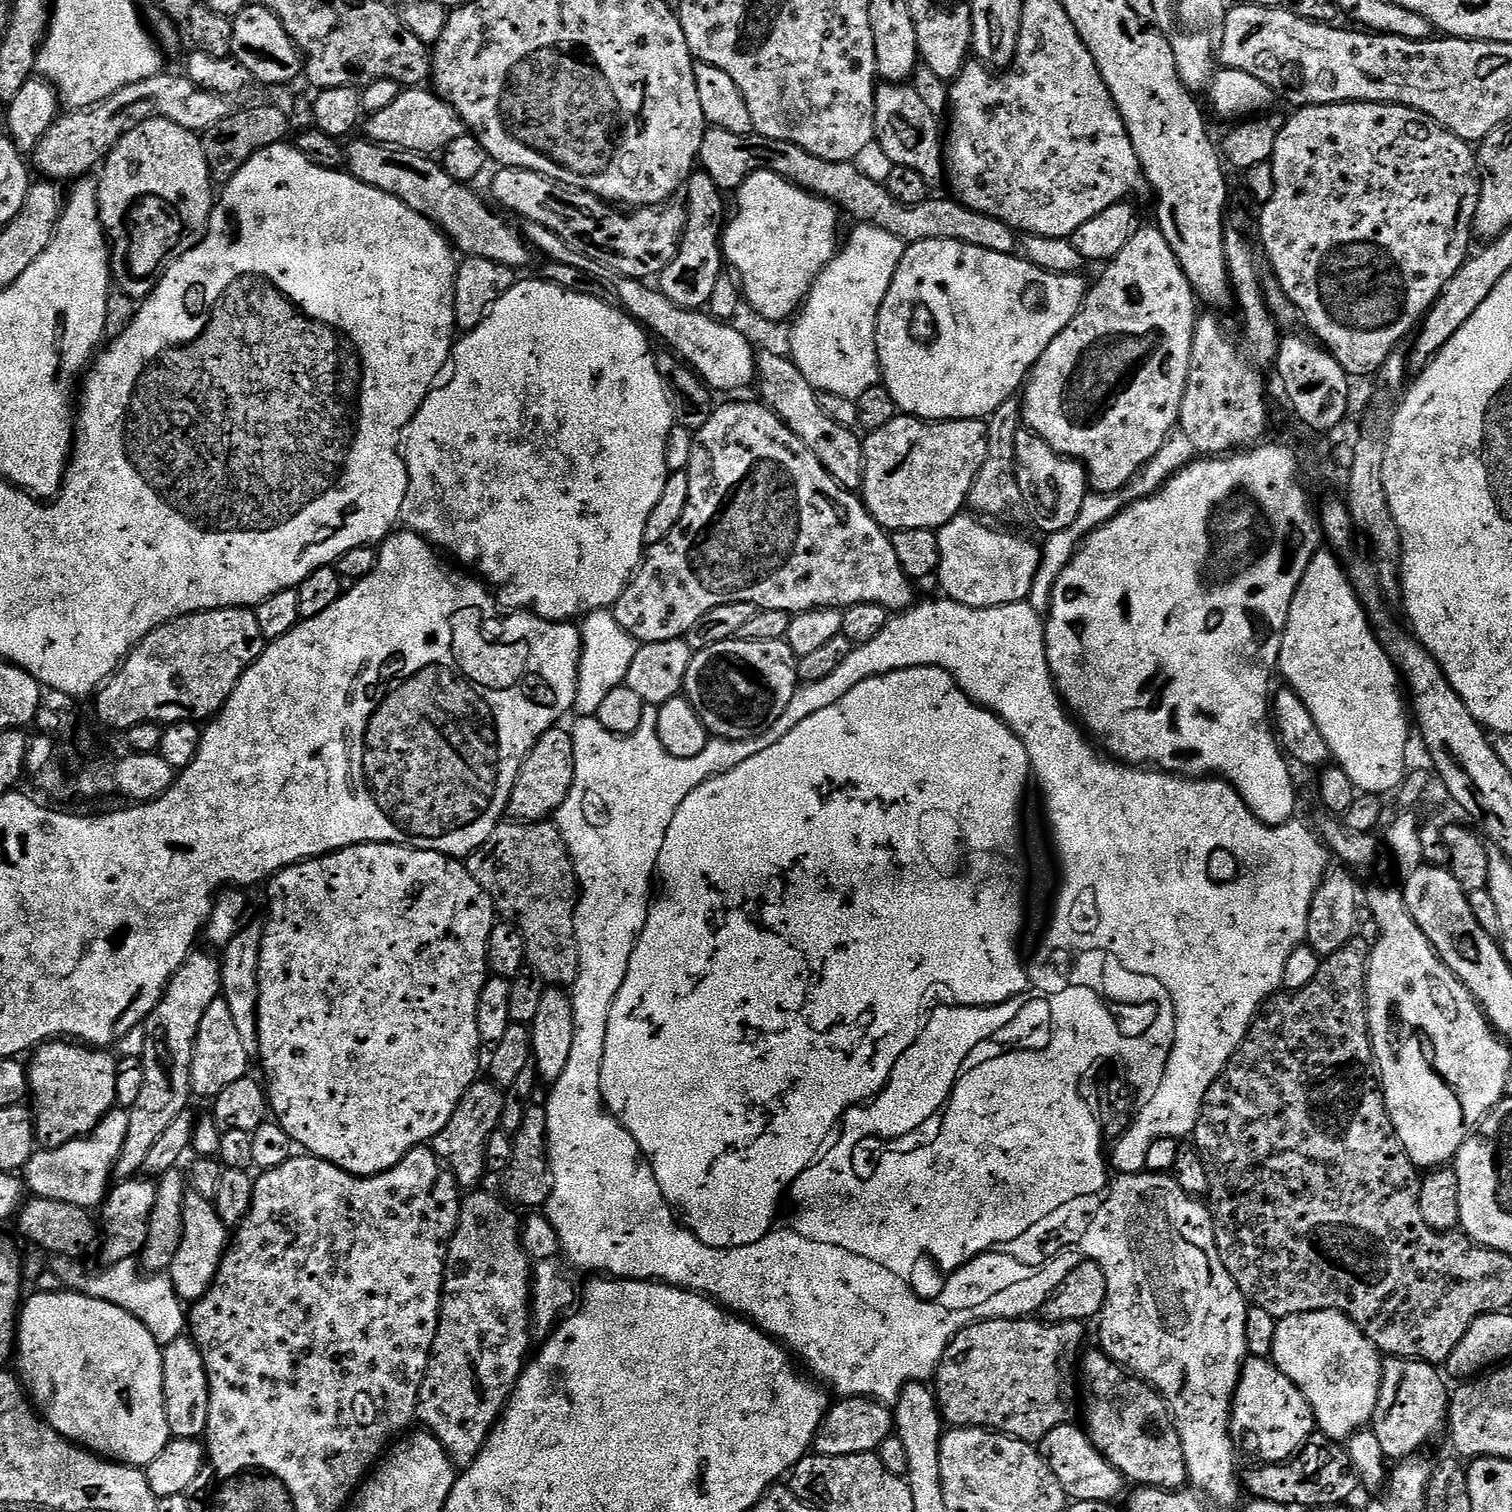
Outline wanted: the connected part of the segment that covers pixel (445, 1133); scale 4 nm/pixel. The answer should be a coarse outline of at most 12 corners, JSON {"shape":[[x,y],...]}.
{"shape":[[477,1080],[432,1149],[470,1190],[487,1173],[485,1146],[504,1092]]}

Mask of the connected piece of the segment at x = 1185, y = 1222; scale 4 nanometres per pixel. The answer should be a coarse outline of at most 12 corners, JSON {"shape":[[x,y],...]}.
{"shape":[[1120,1174],[1080,1236],[1104,1355],[1168,1403],[1188,1479],[1241,1503],[1249,1303],[1212,1209]]}

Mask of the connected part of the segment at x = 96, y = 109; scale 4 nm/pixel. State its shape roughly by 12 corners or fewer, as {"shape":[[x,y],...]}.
{"shape":[[161,74],[42,134],[30,164],[45,180],[99,169],[150,118],[203,134],[233,101]]}

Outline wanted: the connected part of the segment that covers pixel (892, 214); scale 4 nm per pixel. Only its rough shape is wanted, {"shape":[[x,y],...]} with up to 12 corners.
{"shape":[[709,127],[699,167],[725,193],[773,172],[905,245],[1013,255],[1017,229],[955,198],[898,202],[854,162]]}

